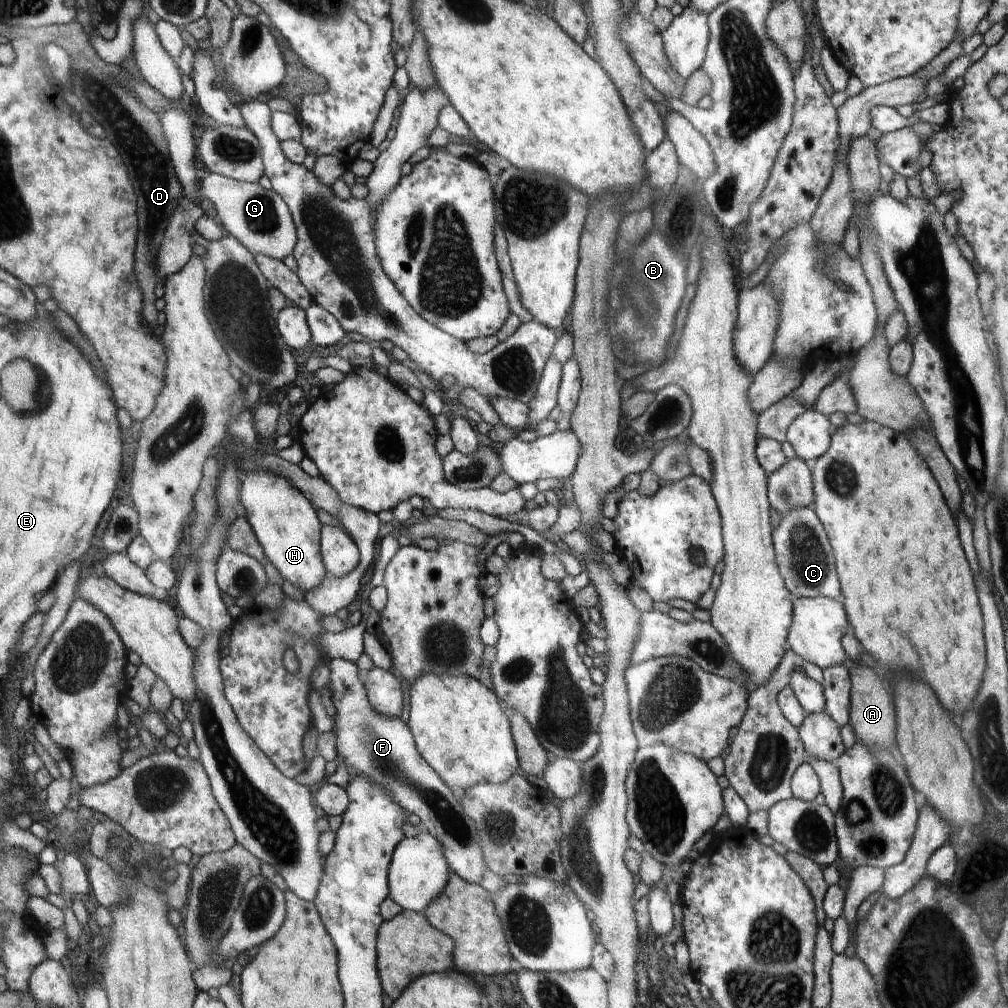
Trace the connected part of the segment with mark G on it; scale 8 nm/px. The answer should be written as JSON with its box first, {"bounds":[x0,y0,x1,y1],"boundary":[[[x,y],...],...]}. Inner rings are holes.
{"bounds":[202,171,296,260],"boundary":[[[206,171],[202,178],[202,197],[209,198],[215,204],[223,227],[255,257],[256,254],[264,254],[283,260],[284,256],[290,255],[296,245],[295,225],[287,203],[272,189],[266,190],[259,183],[248,183],[233,180],[231,177],[219,173]]]}

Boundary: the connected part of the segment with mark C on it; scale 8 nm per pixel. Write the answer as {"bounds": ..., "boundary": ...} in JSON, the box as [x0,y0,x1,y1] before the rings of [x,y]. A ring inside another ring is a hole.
{"bounds":[774,507,841,601],"boundary":[[[799,507],[782,515],[774,526],[774,549],[777,550],[777,562],[780,574],[794,597],[830,597],[841,601],[840,578],[837,576],[836,558],[824,526],[813,508]]]}

